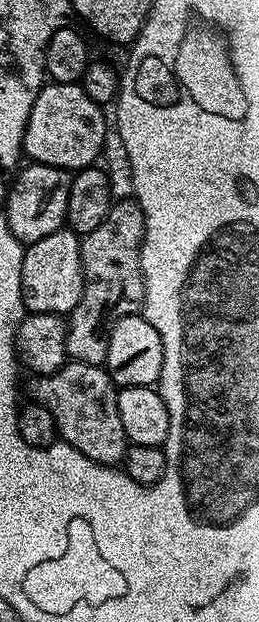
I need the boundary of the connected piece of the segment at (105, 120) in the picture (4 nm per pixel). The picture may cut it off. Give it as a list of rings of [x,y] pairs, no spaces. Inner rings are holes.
[[[44,84],[39,90],[37,99],[33,103],[33,111],[29,111],[29,119],[23,136],[23,153],[31,156],[30,160],[37,165],[48,165],[68,171],[90,169],[96,164],[99,152],[107,141],[107,129],[109,133],[109,117],[105,114],[104,106],[93,103],[89,95],[85,95],[82,84],[57,85]]]

